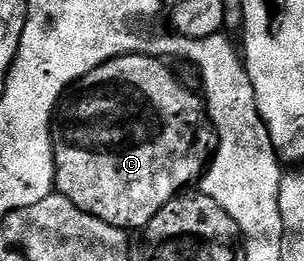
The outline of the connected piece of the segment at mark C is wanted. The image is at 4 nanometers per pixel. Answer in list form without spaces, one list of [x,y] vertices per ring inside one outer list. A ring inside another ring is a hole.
[[[118,55],[114,59],[109,59],[104,65],[92,69],[83,79],[78,80],[70,88],[68,94],[59,102],[58,110],[54,112],[54,122],[52,124],[52,134],[54,137],[54,186],[57,194],[68,197],[76,209],[84,209],[92,217],[100,217],[100,221],[108,221],[108,225],[131,229],[138,227],[144,229],[172,201],[185,192],[189,183],[197,184],[201,180],[216,147],[216,132],[214,124],[210,121],[210,115],[206,111],[206,100],[197,90],[189,91],[172,72],[166,67],[167,64],[161,58],[153,55]]]

